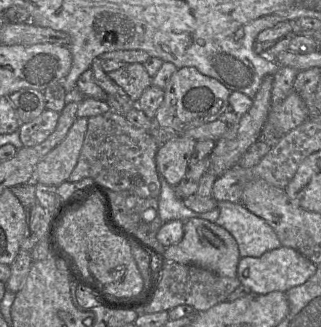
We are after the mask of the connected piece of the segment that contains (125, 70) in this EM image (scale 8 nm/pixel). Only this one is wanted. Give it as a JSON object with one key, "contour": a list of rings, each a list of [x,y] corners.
{"contour":[[[127,63],[107,73],[117,94],[136,105],[142,93],[152,85],[152,78],[141,63]]]}

